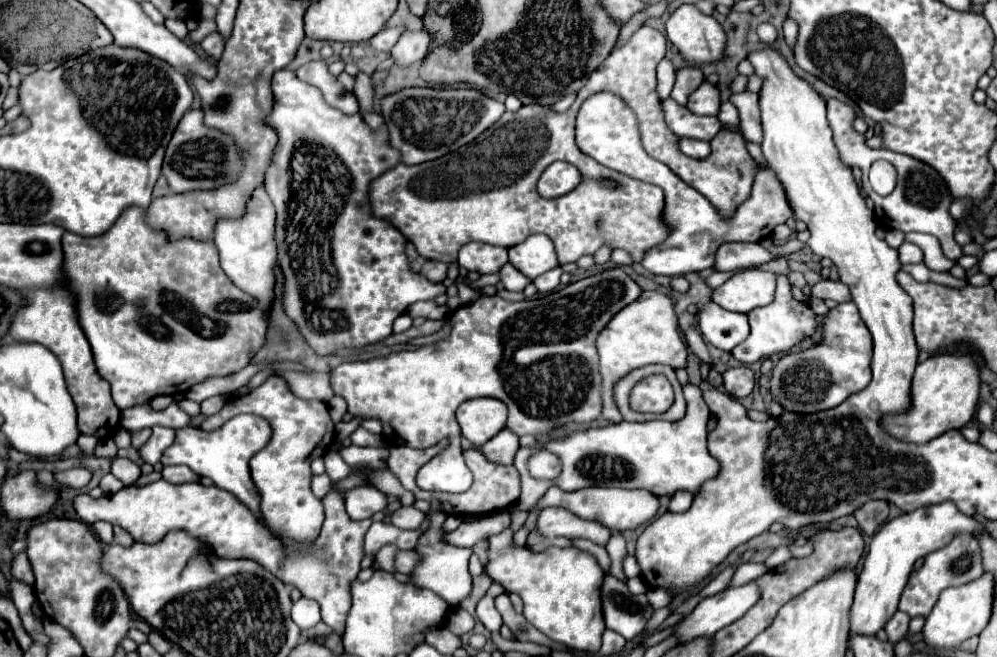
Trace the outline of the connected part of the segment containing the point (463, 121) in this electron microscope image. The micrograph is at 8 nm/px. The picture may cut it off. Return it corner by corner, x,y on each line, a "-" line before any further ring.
405,88
383,98
383,120
387,120
391,146
401,150
405,164
417,164
441,158
463,144
475,140
493,126
505,112
503,102
491,100
477,90
441,90
441,88

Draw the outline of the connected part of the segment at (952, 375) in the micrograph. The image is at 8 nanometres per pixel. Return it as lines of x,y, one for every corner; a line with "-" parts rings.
951,350
947,354
931,354
919,362
913,380
913,406
905,414
883,418
885,430
895,438
907,438
909,442
929,442
947,430
963,428
977,412
981,390
979,364
971,352

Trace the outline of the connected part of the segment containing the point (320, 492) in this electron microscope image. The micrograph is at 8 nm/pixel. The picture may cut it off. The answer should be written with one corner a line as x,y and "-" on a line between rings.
321,474
321,476
313,476
313,482
311,482
311,488
313,488
313,494
317,498
323,498
329,490
331,490
331,480
327,474

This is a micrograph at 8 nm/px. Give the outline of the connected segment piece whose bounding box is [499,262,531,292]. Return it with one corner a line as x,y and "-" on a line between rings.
509,262
501,268
499,276
501,276
501,282
503,282
503,278
509,282
509,290
511,290
511,292
523,292
523,288
525,288
527,284
531,284
531,278
527,278
525,274
519,274

